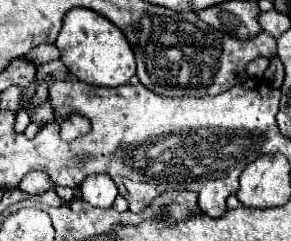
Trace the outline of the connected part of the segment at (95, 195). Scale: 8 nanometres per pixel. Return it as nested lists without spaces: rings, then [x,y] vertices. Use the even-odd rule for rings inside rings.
[[[106,175],[86,177],[86,181],[80,185],[80,191],[82,191],[84,201],[88,201],[92,207],[100,207],[100,209],[112,207],[114,199],[118,195],[118,187]]]

